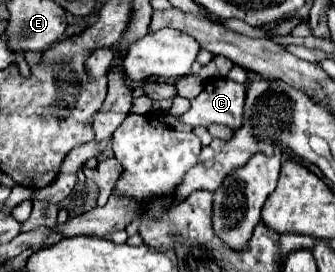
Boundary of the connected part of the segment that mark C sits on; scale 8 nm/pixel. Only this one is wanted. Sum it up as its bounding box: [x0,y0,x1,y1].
[183,78,245,132]

